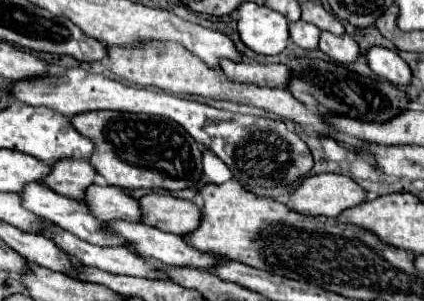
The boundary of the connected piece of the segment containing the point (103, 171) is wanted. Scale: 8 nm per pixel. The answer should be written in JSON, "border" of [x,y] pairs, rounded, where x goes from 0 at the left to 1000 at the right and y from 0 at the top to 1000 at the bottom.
{"border":[[[231,365],[175,385],[170,412],[189,445],[208,452],[226,478],[226,518],[217,518],[212,538],[226,571],[250,591],[255,618],[292,631],[387,625],[415,638],[467,625],[476,611],[476,498],[410,399],[349,379]]]}

